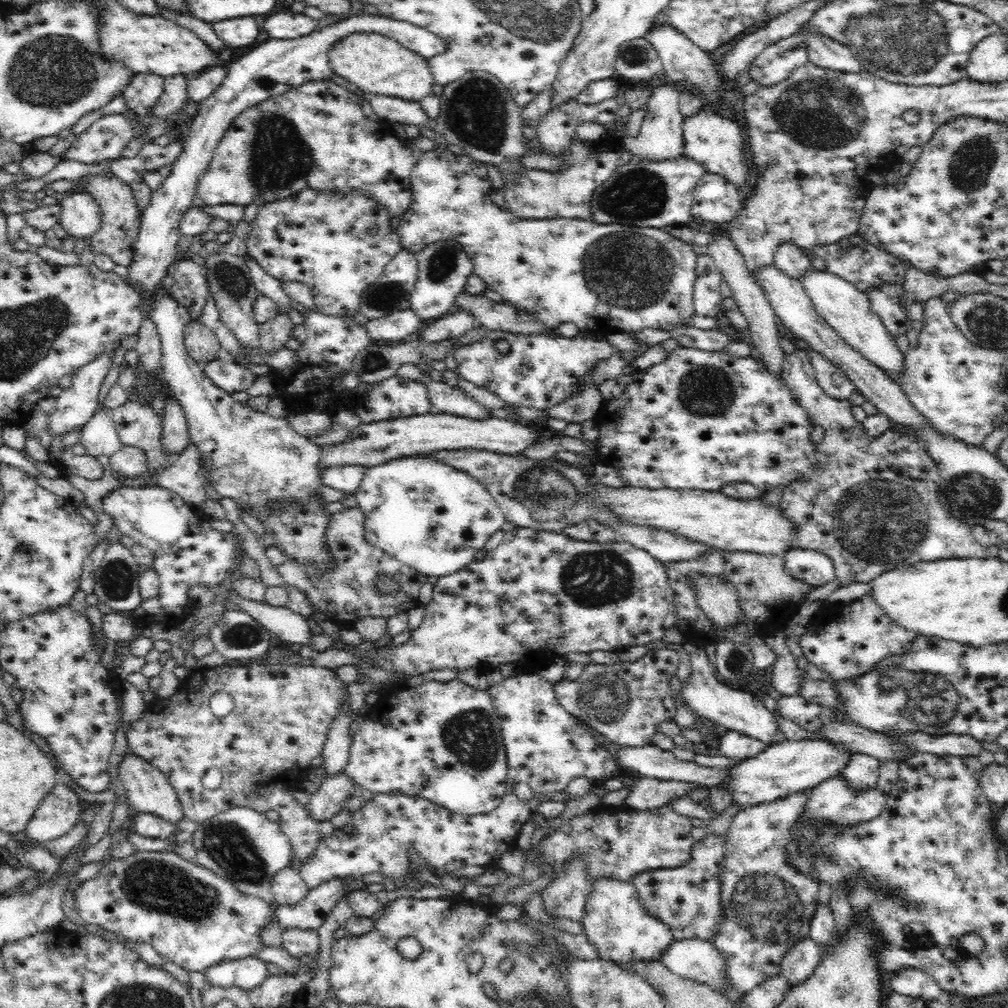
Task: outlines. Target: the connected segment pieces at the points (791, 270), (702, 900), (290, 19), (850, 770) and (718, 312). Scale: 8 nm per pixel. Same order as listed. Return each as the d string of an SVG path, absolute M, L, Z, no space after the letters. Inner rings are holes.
M784 240L773 252L773 263L782 272L796 279L808 268L812 267L811 256L794 242Z
M707 835L704 840L695 842L693 848L693 859L690 864L678 868L660 868L649 871L637 872L632 878L632 883L645 902L646 908L654 917L668 924L674 939L702 938L707 941L711 939L716 928L716 923L721 919L720 914L720 879L721 866L724 863L724 836Z
M277 12L268 14L264 20L264 32L268 39L292 40L306 36L315 30L317 20L304 13Z
M852 753L841 772L850 787L867 789L877 786L879 766L880 760L873 756Z
M718 270L708 276L697 277L694 284L695 314L704 318L714 318L723 323L723 297L720 282L723 280Z

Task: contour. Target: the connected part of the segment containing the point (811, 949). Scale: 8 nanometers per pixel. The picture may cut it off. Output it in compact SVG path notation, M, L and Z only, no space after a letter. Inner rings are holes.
M810 938L798 942L787 951L781 962L781 975L792 989L808 980L822 962L824 948Z

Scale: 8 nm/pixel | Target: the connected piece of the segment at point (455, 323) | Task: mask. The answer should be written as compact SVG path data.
M459 309L451 315L444 315L424 325L418 334L426 341L438 342L444 339L457 339L477 325L476 317L470 311Z

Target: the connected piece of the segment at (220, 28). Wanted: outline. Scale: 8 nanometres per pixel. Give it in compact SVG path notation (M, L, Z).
M252 16L218 21L212 23L212 28L225 46L234 48L252 45L260 34L258 24Z

